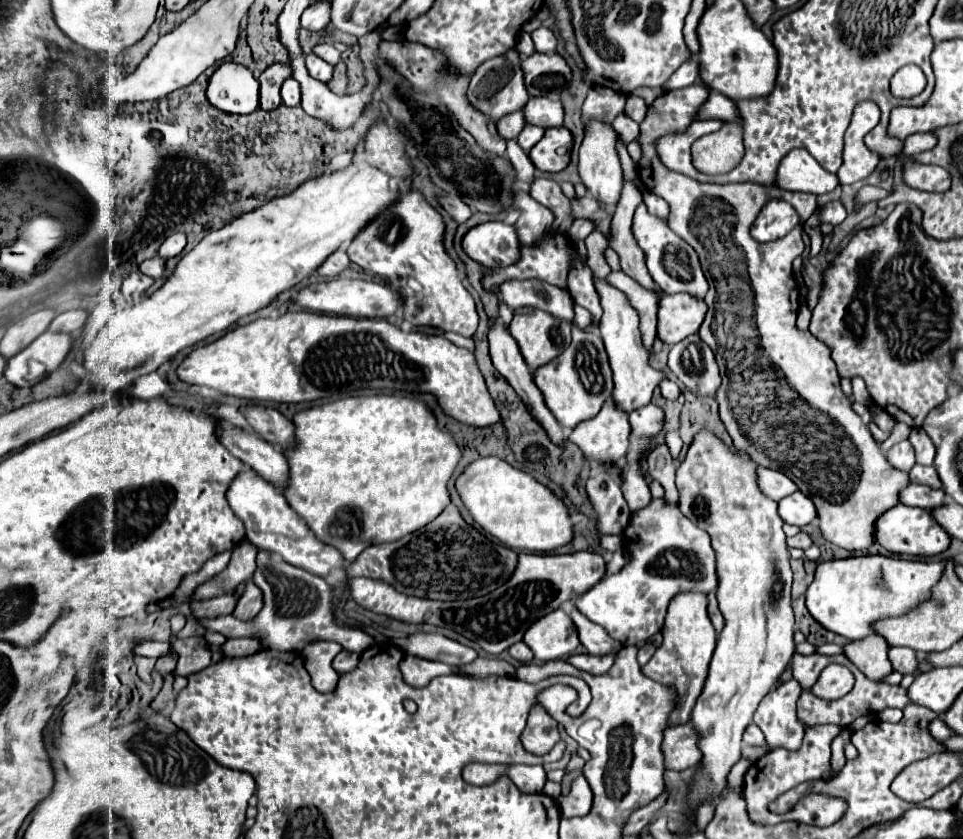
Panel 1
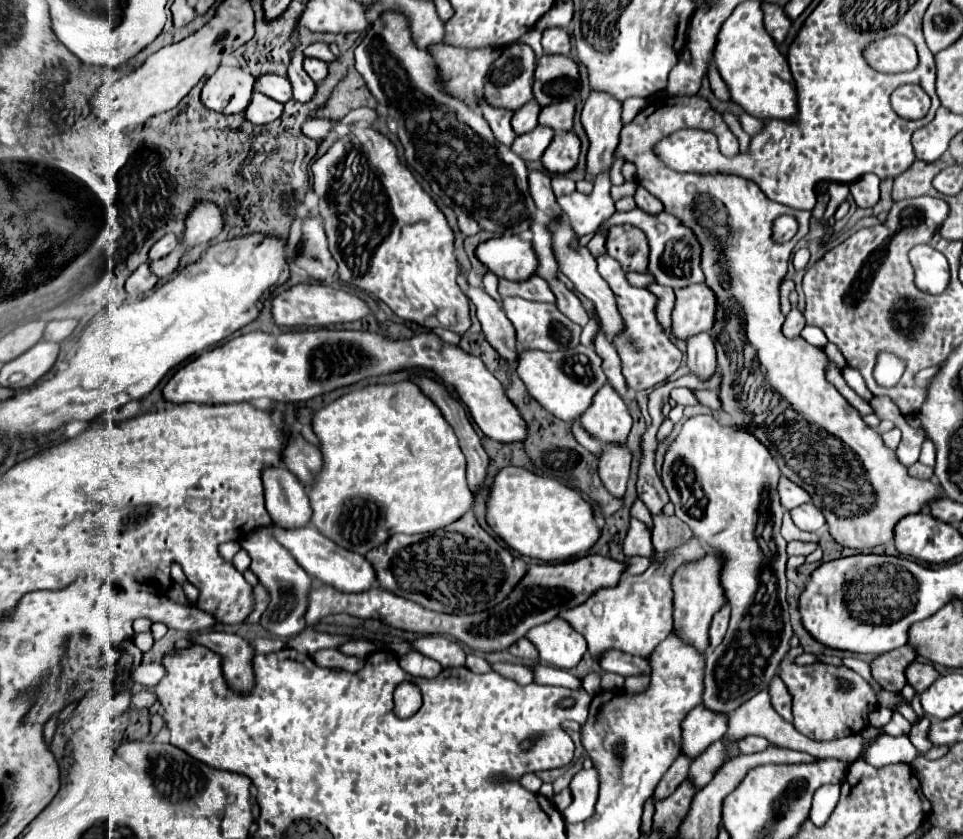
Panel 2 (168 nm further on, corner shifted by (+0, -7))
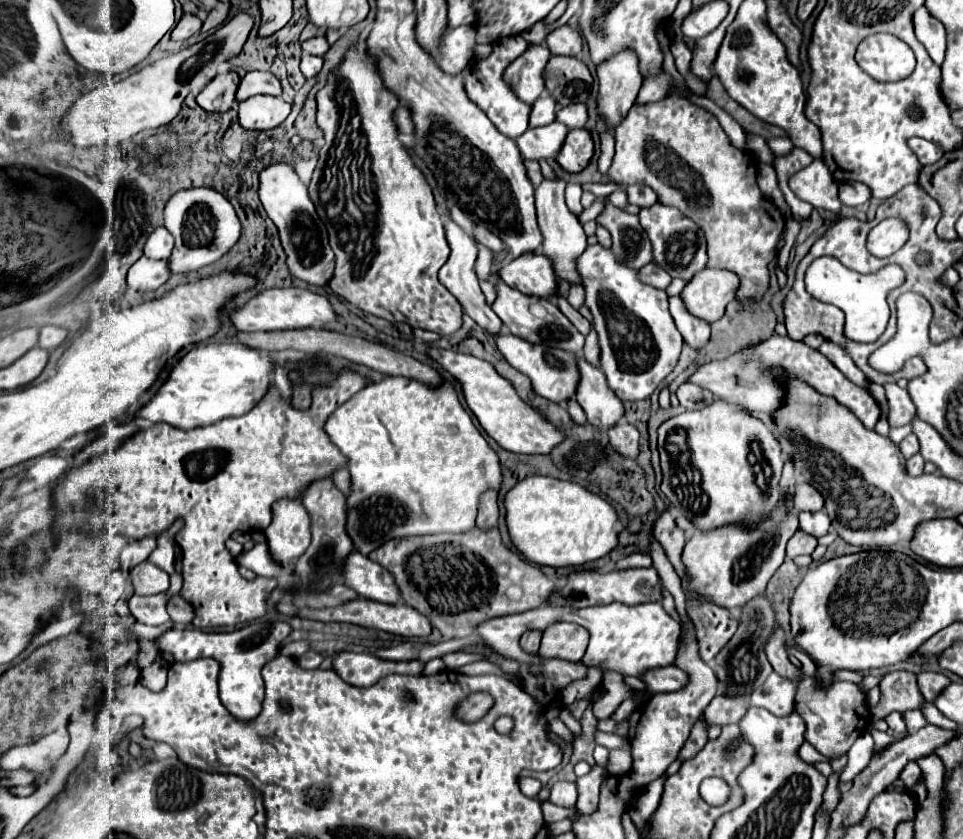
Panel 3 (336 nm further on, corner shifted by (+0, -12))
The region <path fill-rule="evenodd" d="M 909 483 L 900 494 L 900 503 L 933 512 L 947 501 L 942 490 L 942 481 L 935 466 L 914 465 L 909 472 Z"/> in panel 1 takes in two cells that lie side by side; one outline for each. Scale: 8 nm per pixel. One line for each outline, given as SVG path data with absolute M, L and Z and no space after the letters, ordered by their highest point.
M914 465L909 472L912 483L917 483L932 487L932 489L942 489L942 481L935 469L935 466Z
M909 483L900 494L900 503L927 509L930 512L943 506L946 501L947 496L942 489L932 489L932 487L917 483Z

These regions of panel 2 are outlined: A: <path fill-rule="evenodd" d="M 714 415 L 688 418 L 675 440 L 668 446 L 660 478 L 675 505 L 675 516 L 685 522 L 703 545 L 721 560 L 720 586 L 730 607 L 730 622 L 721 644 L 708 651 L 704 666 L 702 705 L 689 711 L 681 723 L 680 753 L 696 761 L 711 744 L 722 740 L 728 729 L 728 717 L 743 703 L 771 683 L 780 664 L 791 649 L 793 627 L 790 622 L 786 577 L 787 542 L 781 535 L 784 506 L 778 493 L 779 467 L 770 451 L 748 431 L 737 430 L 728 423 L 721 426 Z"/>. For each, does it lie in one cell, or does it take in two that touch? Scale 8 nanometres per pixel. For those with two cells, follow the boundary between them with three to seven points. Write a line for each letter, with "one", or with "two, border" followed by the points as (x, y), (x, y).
A: two, border (702, 705), (715, 711), (727, 717)

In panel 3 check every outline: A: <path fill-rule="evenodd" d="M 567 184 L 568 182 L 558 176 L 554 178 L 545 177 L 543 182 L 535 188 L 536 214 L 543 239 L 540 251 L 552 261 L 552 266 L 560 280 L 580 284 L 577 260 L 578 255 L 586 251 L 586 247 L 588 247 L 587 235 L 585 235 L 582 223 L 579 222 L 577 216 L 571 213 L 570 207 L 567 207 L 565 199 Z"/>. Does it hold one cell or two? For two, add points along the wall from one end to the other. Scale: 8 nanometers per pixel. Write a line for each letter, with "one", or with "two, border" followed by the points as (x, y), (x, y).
A: one

